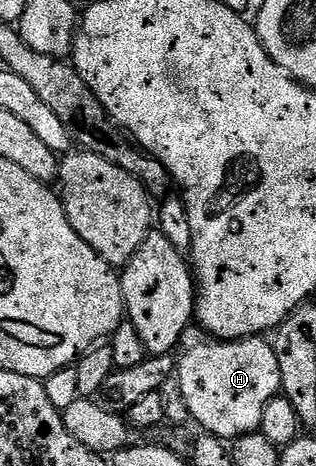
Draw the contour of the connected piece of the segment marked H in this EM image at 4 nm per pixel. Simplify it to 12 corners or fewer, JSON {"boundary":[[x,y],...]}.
{"boundary":[[261,337],[194,346],[176,362],[191,419],[253,434],[282,389]]}

